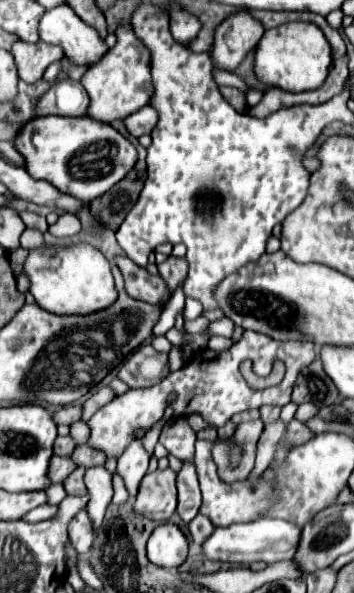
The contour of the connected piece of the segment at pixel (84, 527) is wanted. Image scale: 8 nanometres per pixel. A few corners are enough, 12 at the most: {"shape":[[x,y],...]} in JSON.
{"shape":[[86,508],[68,524],[78,554],[88,554],[94,530]]}

